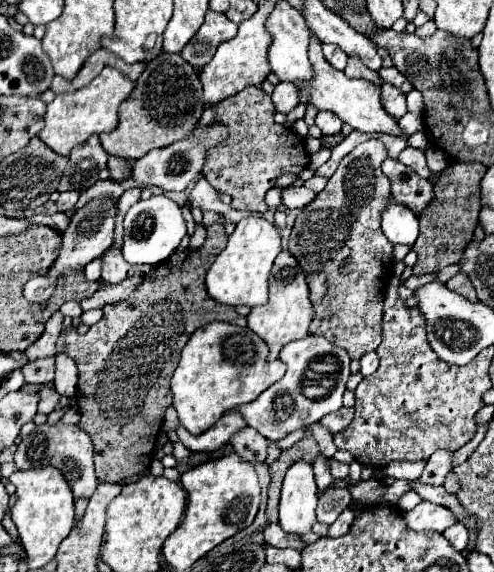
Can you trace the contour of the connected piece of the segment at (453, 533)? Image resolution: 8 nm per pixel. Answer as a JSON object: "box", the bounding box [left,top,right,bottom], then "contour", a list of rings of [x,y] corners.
{"box":[444,523,470,551],"contour":[[[454,523],[452,527],[448,527],[448,529],[444,531],[444,537],[452,543],[452,547],[456,547],[458,551],[464,551],[466,545],[468,545],[470,533],[468,533],[468,529],[466,529],[462,523]]]}

